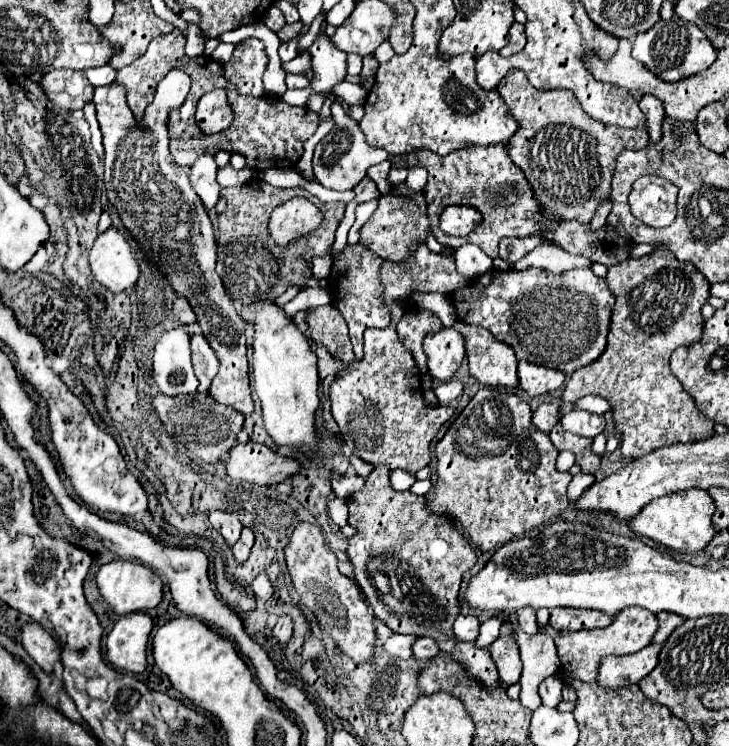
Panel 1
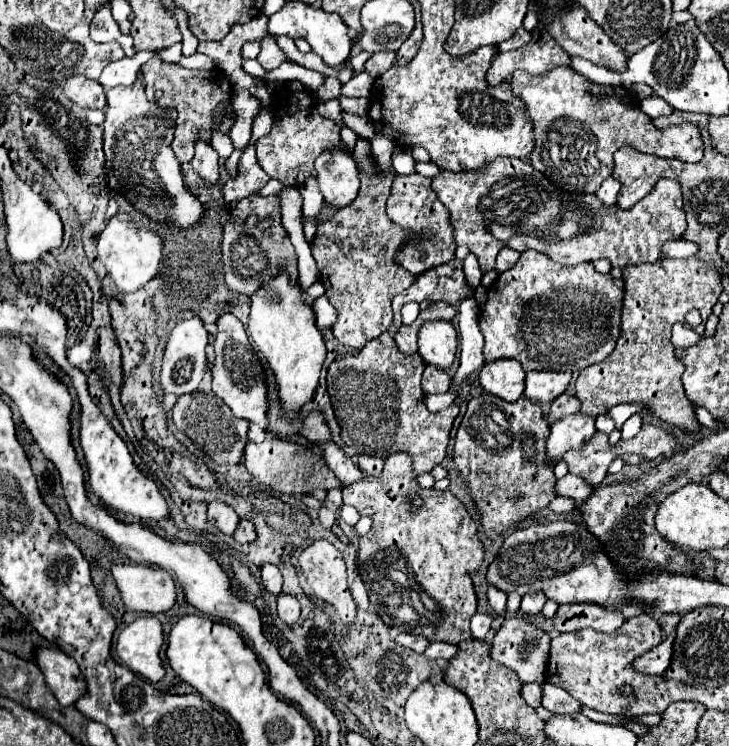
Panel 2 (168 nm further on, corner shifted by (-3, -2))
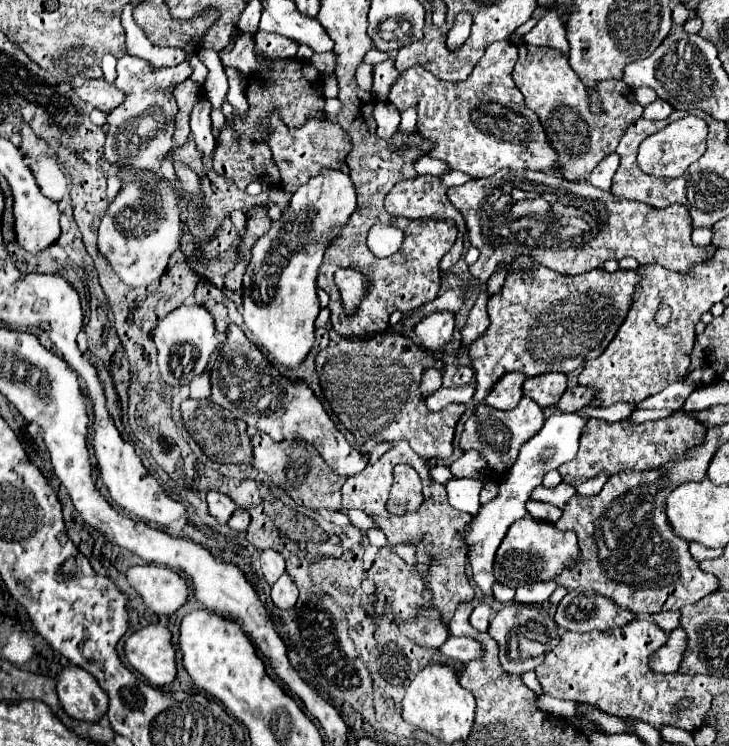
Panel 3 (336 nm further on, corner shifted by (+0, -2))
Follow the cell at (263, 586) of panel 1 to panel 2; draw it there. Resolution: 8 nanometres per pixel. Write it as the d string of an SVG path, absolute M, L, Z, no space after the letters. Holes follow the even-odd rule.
M264 564L262 566L262 584L264 584L264 588L268 592L272 592L276 596L280 594L280 590L282 590L282 574L280 574L278 566L274 566L274 564Z

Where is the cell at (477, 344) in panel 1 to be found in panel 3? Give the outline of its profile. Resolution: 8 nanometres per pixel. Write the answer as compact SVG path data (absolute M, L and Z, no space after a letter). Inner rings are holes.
M507 372L487 394L485 402L499 410L511 410L519 404L523 396L523 380L525 376L519 372Z

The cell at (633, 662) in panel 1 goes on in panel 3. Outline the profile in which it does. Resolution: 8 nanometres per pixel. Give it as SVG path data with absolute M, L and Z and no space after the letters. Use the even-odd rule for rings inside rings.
M675 628L669 634L669 640L649 656L649 668L655 674L677 672L685 646L687 646L687 634L681 628Z

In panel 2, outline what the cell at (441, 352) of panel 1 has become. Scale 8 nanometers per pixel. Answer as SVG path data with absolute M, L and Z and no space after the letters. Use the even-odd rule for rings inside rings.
M430 320L418 330L418 354L426 364L436 368L450 368L458 352L458 336L452 322Z

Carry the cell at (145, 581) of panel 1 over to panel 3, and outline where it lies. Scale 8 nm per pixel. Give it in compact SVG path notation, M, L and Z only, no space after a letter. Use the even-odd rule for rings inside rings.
M131 566L125 578L143 598L143 604L155 614L173 614L187 600L187 582L165 566Z

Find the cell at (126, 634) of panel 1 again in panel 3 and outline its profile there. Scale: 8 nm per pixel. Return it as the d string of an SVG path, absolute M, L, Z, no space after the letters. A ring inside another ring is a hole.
M145 626L125 642L127 662L151 684L165 686L175 680L175 650L165 626Z

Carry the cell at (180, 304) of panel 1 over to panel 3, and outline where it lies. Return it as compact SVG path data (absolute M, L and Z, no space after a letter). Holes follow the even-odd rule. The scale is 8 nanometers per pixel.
M213 304L213 306L207 306L207 310L215 320L217 332L225 332L227 330L227 308L223 304Z

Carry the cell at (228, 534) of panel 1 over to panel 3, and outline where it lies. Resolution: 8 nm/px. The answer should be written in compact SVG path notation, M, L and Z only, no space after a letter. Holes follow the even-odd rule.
M215 490L207 492L207 504L209 504L209 514L219 522L219 524L227 524L229 518L233 516L233 512L237 510L237 504L225 496L225 494L219 494Z

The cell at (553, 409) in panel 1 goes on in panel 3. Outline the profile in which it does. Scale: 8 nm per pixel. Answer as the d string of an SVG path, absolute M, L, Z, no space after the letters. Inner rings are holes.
M577 386L573 390L567 390L561 396L561 400L557 402L557 408L561 412L577 412L577 410L589 406L591 400L593 400L593 396L595 396L595 390L585 388L585 386Z

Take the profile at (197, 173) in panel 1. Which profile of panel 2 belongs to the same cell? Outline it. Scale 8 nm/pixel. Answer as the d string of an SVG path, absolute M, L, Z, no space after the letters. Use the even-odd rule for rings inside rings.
M198 138L194 148L196 148L196 154L192 158L192 168L200 178L214 184L218 180L218 160L220 160L218 152L202 138Z

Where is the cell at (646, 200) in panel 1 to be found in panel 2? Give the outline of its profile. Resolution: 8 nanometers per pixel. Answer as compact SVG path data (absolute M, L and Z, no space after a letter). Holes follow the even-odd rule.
M496 158L486 170L460 174L444 170L432 180L432 188L450 210L456 244L470 248L478 264L482 264L482 274L494 268L502 248L514 248L518 252L536 250L562 266L598 258L608 258L612 266L618 268L638 262L658 262L664 258L662 246L668 240L682 238L686 230L680 186L666 178L660 180L660 194L646 196L630 210L602 206L596 194L576 194L568 190L564 194L544 174L534 170L532 164L518 158ZM496 228L508 230L508 236L496 236Z

